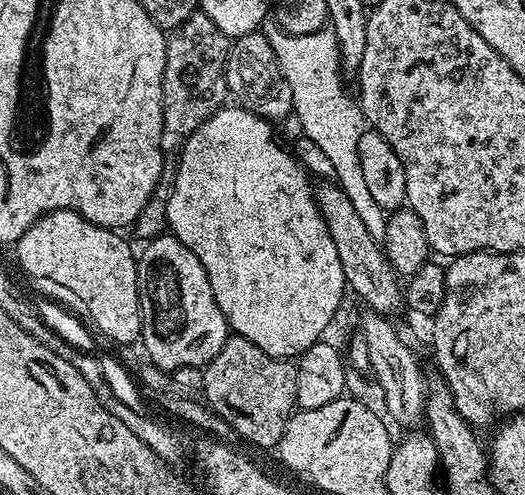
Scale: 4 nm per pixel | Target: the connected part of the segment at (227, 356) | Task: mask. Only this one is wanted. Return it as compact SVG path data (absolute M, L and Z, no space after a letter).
M232 333L203 373L203 402L229 423L244 443L272 448L279 444L288 419L297 410L295 362L266 353L254 341Z

